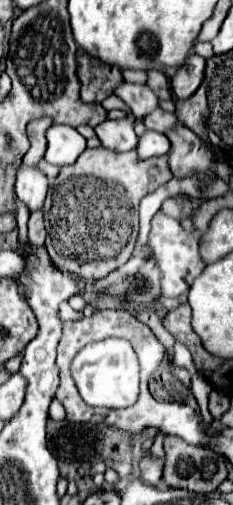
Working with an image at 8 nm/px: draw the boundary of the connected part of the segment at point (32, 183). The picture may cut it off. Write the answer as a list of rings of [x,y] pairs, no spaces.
[[[22,166],[16,176],[16,198],[30,210],[36,212],[42,208],[48,190],[48,178],[40,168]]]

